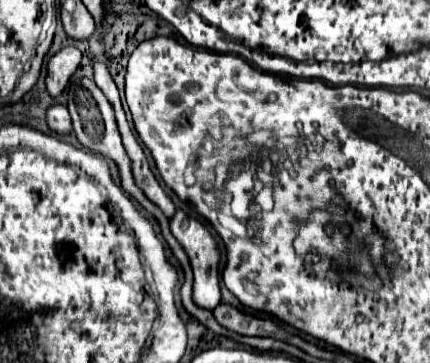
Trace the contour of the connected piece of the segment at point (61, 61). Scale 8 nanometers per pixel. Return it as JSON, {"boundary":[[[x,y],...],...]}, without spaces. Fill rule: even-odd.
{"boundary":[[[65,46],[49,58],[45,84],[51,96],[59,96],[63,92],[71,74],[77,70],[79,62],[81,62],[81,50],[75,46]]]}

